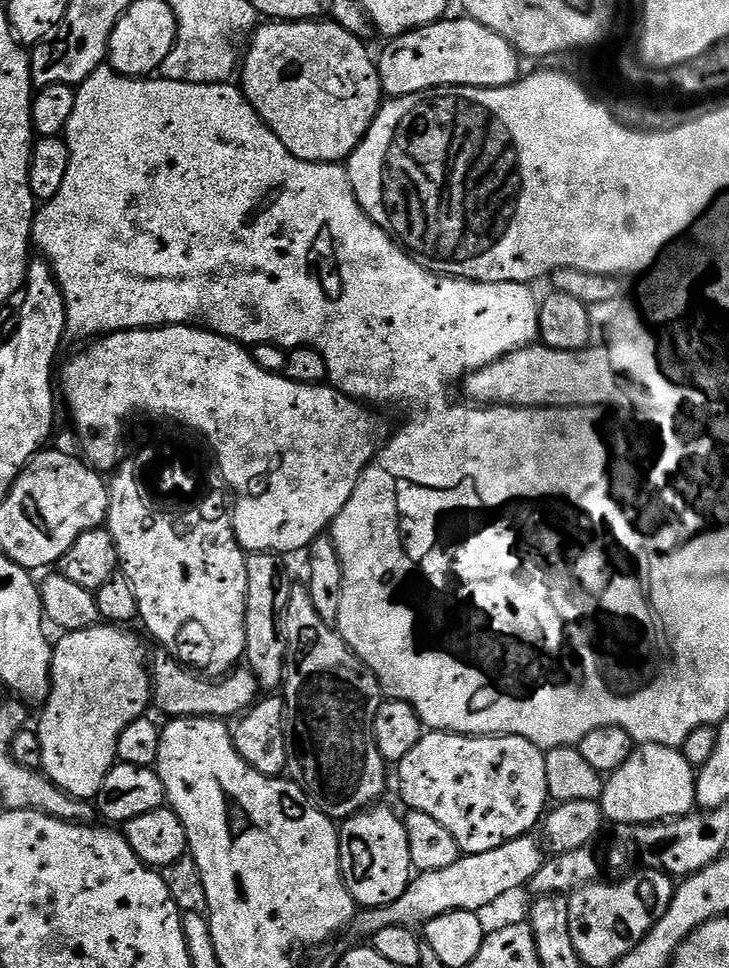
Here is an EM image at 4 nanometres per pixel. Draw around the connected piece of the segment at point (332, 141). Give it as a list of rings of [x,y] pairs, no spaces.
[[[317,18],[261,23],[247,41],[248,53],[245,56],[243,53],[242,67],[238,72],[238,84],[245,98],[269,124],[282,146],[286,146],[292,156],[315,164],[347,161],[368,133],[368,127],[372,125],[372,119],[382,103],[380,69],[373,53],[372,56],[368,53],[365,41],[347,32],[340,24],[325,20]]]

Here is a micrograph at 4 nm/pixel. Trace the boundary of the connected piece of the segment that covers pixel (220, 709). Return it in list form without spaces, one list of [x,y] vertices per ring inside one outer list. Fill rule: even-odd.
[[[167,655],[151,657],[150,675],[152,678],[152,698],[155,707],[160,707],[168,718],[185,716],[210,716],[213,718],[239,717],[248,711],[257,699],[256,680],[247,667],[240,666],[219,677],[208,679],[195,671],[189,670],[179,660]]]

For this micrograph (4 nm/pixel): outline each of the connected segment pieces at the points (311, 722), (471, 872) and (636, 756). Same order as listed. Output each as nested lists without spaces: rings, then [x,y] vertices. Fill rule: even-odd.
[[[293,583],[288,589],[288,605],[284,611],[284,639],[288,641],[288,659],[286,661],[286,675],[282,685],[282,696],[284,701],[284,737],[286,738],[286,754],[288,755],[287,775],[292,783],[304,789],[306,795],[316,803],[326,815],[331,816],[333,821],[343,822],[355,812],[363,812],[377,803],[376,800],[384,792],[388,784],[388,772],[386,762],[376,745],[374,738],[374,718],[378,714],[382,703],[382,689],[378,678],[370,669],[358,659],[349,648],[348,643],[340,637],[339,631],[333,625],[322,622],[318,618],[318,610],[314,610],[314,602],[310,602],[310,594],[303,583]]]
[[[532,834],[520,836],[517,840],[506,842],[498,846],[498,850],[490,850],[486,854],[461,855],[460,859],[454,862],[454,866],[446,866],[446,870],[419,873],[410,881],[402,898],[381,908],[357,911],[354,929],[356,928],[358,935],[371,938],[378,934],[378,930],[384,930],[391,924],[423,926],[447,912],[459,910],[479,913],[480,908],[494,903],[499,896],[504,896],[507,892],[522,887],[523,884],[524,887],[531,885],[534,874],[544,865],[546,859],[541,841],[537,837],[536,841],[534,837]]]
[[[641,744],[605,779],[598,801],[605,821],[613,825],[652,824],[655,820],[670,820],[686,816],[696,808],[696,774],[686,762],[680,748],[667,748],[661,744]]]

